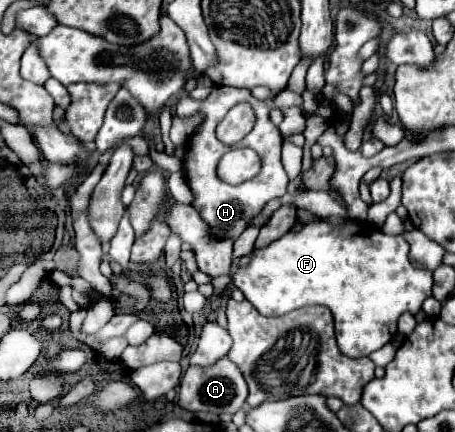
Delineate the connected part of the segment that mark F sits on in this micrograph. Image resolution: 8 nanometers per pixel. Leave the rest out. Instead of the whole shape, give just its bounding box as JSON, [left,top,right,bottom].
[233,220,433,358]

